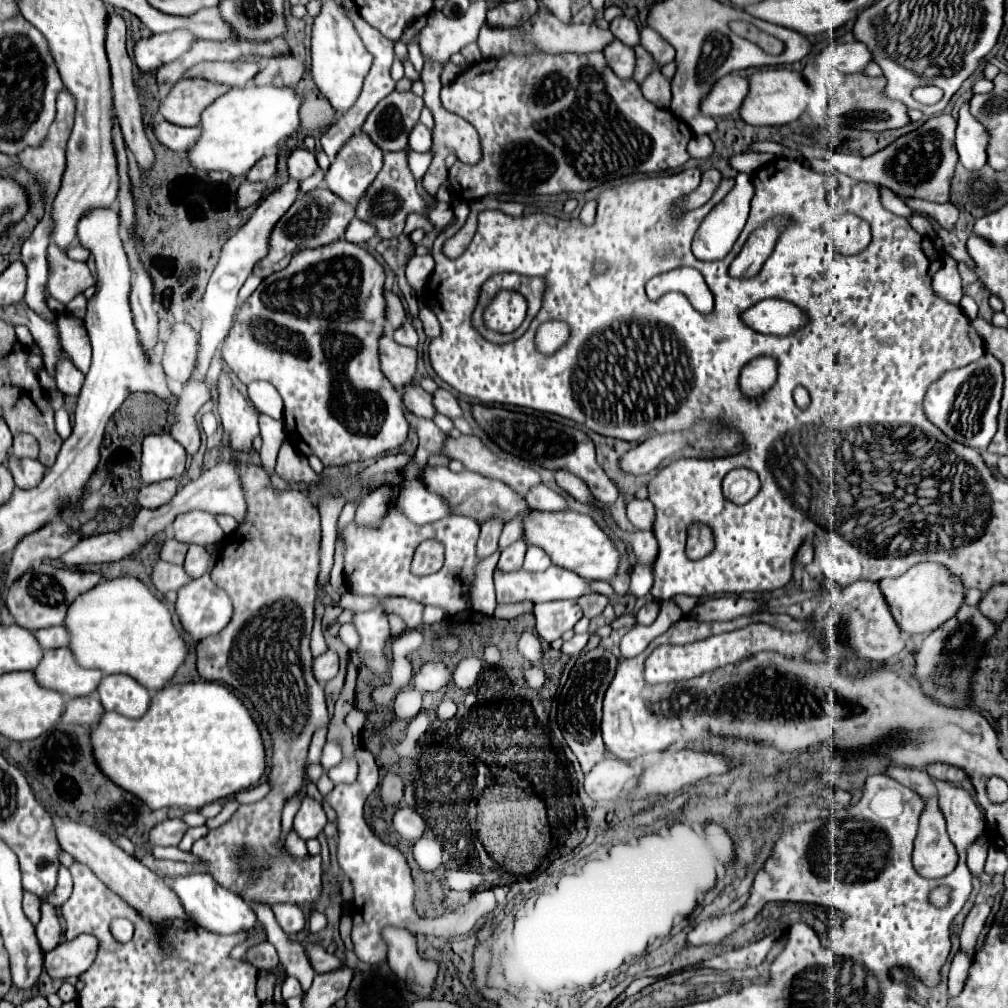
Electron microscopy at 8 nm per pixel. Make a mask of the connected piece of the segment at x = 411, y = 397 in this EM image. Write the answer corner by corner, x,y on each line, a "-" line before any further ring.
406,385
404,389
398,389
398,391
400,391
404,407
408,411
412,411
414,415
424,417
424,419
432,419
434,417
436,409
432,405
432,395
426,393
420,385

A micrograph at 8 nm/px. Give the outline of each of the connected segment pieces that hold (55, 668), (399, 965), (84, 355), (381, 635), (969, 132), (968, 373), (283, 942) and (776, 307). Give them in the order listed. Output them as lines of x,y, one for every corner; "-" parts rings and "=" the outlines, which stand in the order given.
68,647
46,651
40,667
36,667
32,673
40,685
46,689
56,689
60,695
66,693
66,697
90,695
96,691
102,679
102,673
98,669
78,667
=
388,927
384,929
384,939
388,943
388,965
392,973
406,983
412,995
430,995
436,987
438,963
418,955
416,937
406,929
=
60,313
58,315
58,333
60,343
68,357
74,361
74,365
86,373
92,361
92,347
88,343
88,333
84,329
84,321
72,313
=
380,607
366,612
356,612
354,625
360,635
360,645
356,651
352,651
354,665
360,667
364,663
376,675
382,675
384,671
388,671
384,643
392,637
387,614
=
962,103
956,129
956,149
960,155
960,163
968,171
982,169
986,165
986,147
988,147
986,129
970,115
968,103
=
986,353
972,365
948,371
934,385
930,385
924,399
924,411
928,419
950,439
964,443
972,449
986,449
996,433
996,417
1002,399
1002,381
1004,379
1000,361
=
278,923
274,925
268,925
266,927
266,933
268,933
268,941
276,947
278,955
280,955
280,965
288,971
288,975
296,977
304,991
308,991
308,987
312,985
312,979
316,975
316,971
312,969
310,961
308,961
308,955
306,955
306,949
302,943
298,941
292,941
282,929
=
764,299
742,313
742,321
764,335
788,335
808,323
808,315
784,299

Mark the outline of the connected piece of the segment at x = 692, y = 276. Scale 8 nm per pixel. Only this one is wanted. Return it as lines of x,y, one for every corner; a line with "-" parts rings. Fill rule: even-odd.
678,267
664,275
656,275
646,283
646,295
650,299
660,299
668,291
683,293
691,305
703,315
714,310
714,297
704,277
692,267

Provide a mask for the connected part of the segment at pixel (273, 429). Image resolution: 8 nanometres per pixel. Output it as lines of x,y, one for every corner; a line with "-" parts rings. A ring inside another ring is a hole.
260,415
260,437
262,437
262,451
266,451
270,455
270,457
266,457
266,463
262,463
262,467
268,473
268,477
272,477
278,449
284,441
284,423
278,419
272,419
268,415

